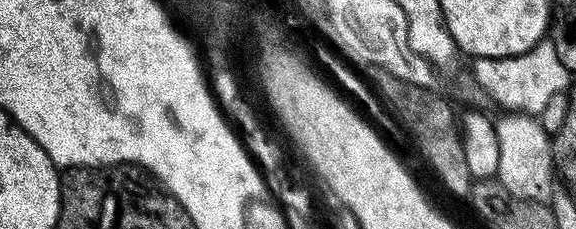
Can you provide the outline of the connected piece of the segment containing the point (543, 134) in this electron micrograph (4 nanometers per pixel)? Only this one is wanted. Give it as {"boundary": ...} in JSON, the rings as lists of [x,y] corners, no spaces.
{"boundary":[[[503,113],[495,119],[497,137],[497,178],[513,197],[550,200],[553,194],[553,164],[551,161],[551,136],[539,124],[538,118],[522,113]]]}

